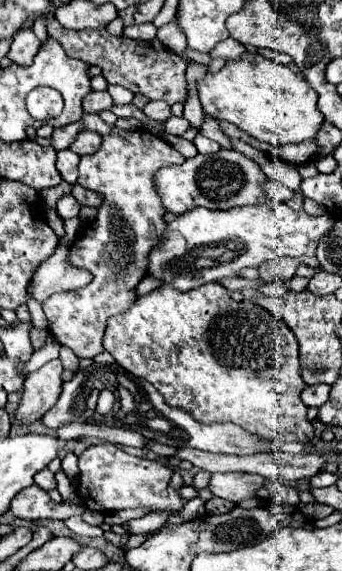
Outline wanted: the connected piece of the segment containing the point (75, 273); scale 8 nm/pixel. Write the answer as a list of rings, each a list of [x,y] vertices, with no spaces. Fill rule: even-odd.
[[[65,219],[65,241],[35,271],[29,291],[33,293],[33,297],[39,303],[45,301],[51,293],[79,289],[79,287],[85,287],[91,281],[91,275],[87,271],[67,265],[69,247],[77,241],[79,227],[81,227],[79,219]]]

